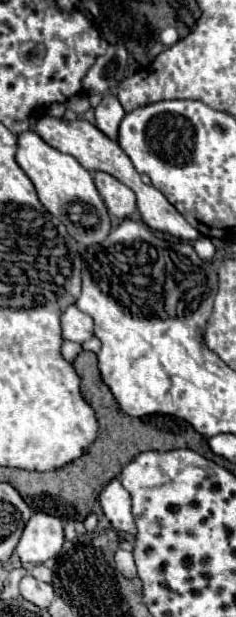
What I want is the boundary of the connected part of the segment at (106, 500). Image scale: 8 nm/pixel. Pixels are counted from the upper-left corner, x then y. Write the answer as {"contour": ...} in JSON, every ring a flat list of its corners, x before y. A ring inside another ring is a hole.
{"contour":[[118,480,110,482,102,490,100,504,102,504,106,518,112,522,112,526,118,532,124,532,124,534,130,534,130,536,136,534,136,522,134,522,134,516,132,516,130,494,124,490,124,486]]}

